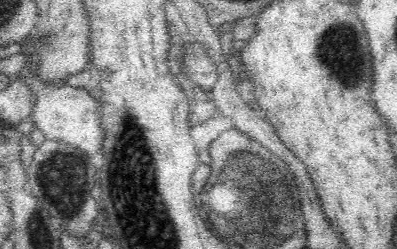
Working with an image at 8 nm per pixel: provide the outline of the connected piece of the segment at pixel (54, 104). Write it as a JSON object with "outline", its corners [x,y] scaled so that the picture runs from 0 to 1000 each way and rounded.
{"outline":[[[83,293],[71,297],[78,373],[91,386],[78,462],[86,506],[106,526],[111,554],[128,566],[151,566],[191,590],[217,618],[257,614],[262,522],[254,502],[247,446],[247,386],[234,386],[207,349],[184,349],[156,333],[154,341],[121,341],[91,333],[81,317]]]}

